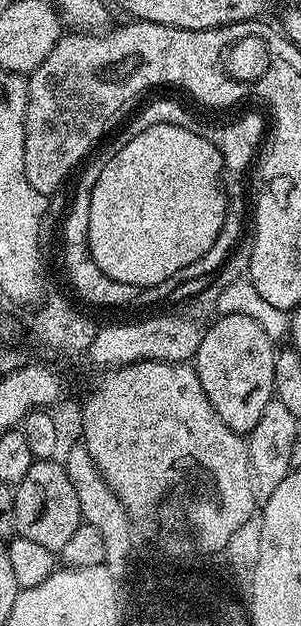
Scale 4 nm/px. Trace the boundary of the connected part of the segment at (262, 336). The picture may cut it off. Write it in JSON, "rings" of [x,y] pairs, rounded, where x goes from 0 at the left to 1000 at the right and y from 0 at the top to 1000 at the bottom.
{"rings":[[[724,503],[714,516],[691,521],[671,530],[671,543],[658,553],[658,562],[641,570],[638,585],[645,593],[664,602],[664,615],[678,615],[678,628],[691,628],[691,641],[704,641],[704,653],[718,653],[718,660],[774,685],[794,692],[827,692],[864,671],[864,663],[877,658],[877,650],[914,636],[910,625],[910,577],[917,569],[914,543],[890,538],[890,532],[877,532],[877,526],[864,526],[864,519],[850,519],[850,513],[837,513],[837,506],[811,506],[807,503]]]}

